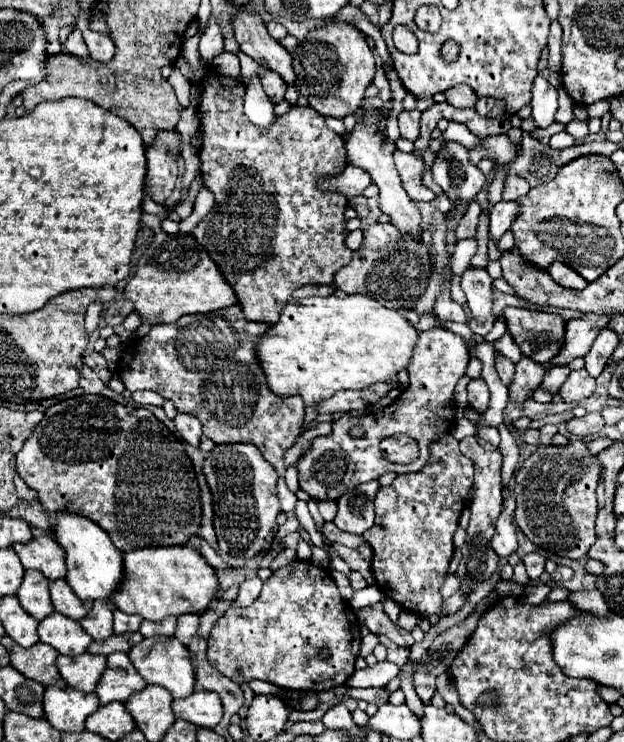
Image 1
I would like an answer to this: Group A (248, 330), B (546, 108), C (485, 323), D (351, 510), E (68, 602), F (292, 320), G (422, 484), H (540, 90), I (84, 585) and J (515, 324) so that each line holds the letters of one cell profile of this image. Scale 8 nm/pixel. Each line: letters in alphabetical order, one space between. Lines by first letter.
A
B H
C
D
E
F
G
I
J

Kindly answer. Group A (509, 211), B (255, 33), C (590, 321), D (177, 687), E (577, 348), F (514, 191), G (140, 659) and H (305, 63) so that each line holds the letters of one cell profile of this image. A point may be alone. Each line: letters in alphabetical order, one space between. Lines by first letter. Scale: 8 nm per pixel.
A
B
C E
D G
F
H

